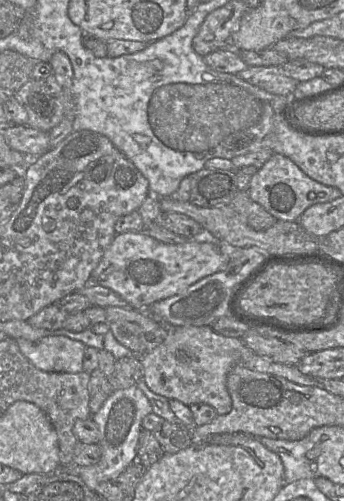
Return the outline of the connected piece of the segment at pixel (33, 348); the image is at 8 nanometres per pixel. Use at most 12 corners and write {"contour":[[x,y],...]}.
{"contour":[[69,337],[19,338],[39,370],[83,371],[86,346]]}

